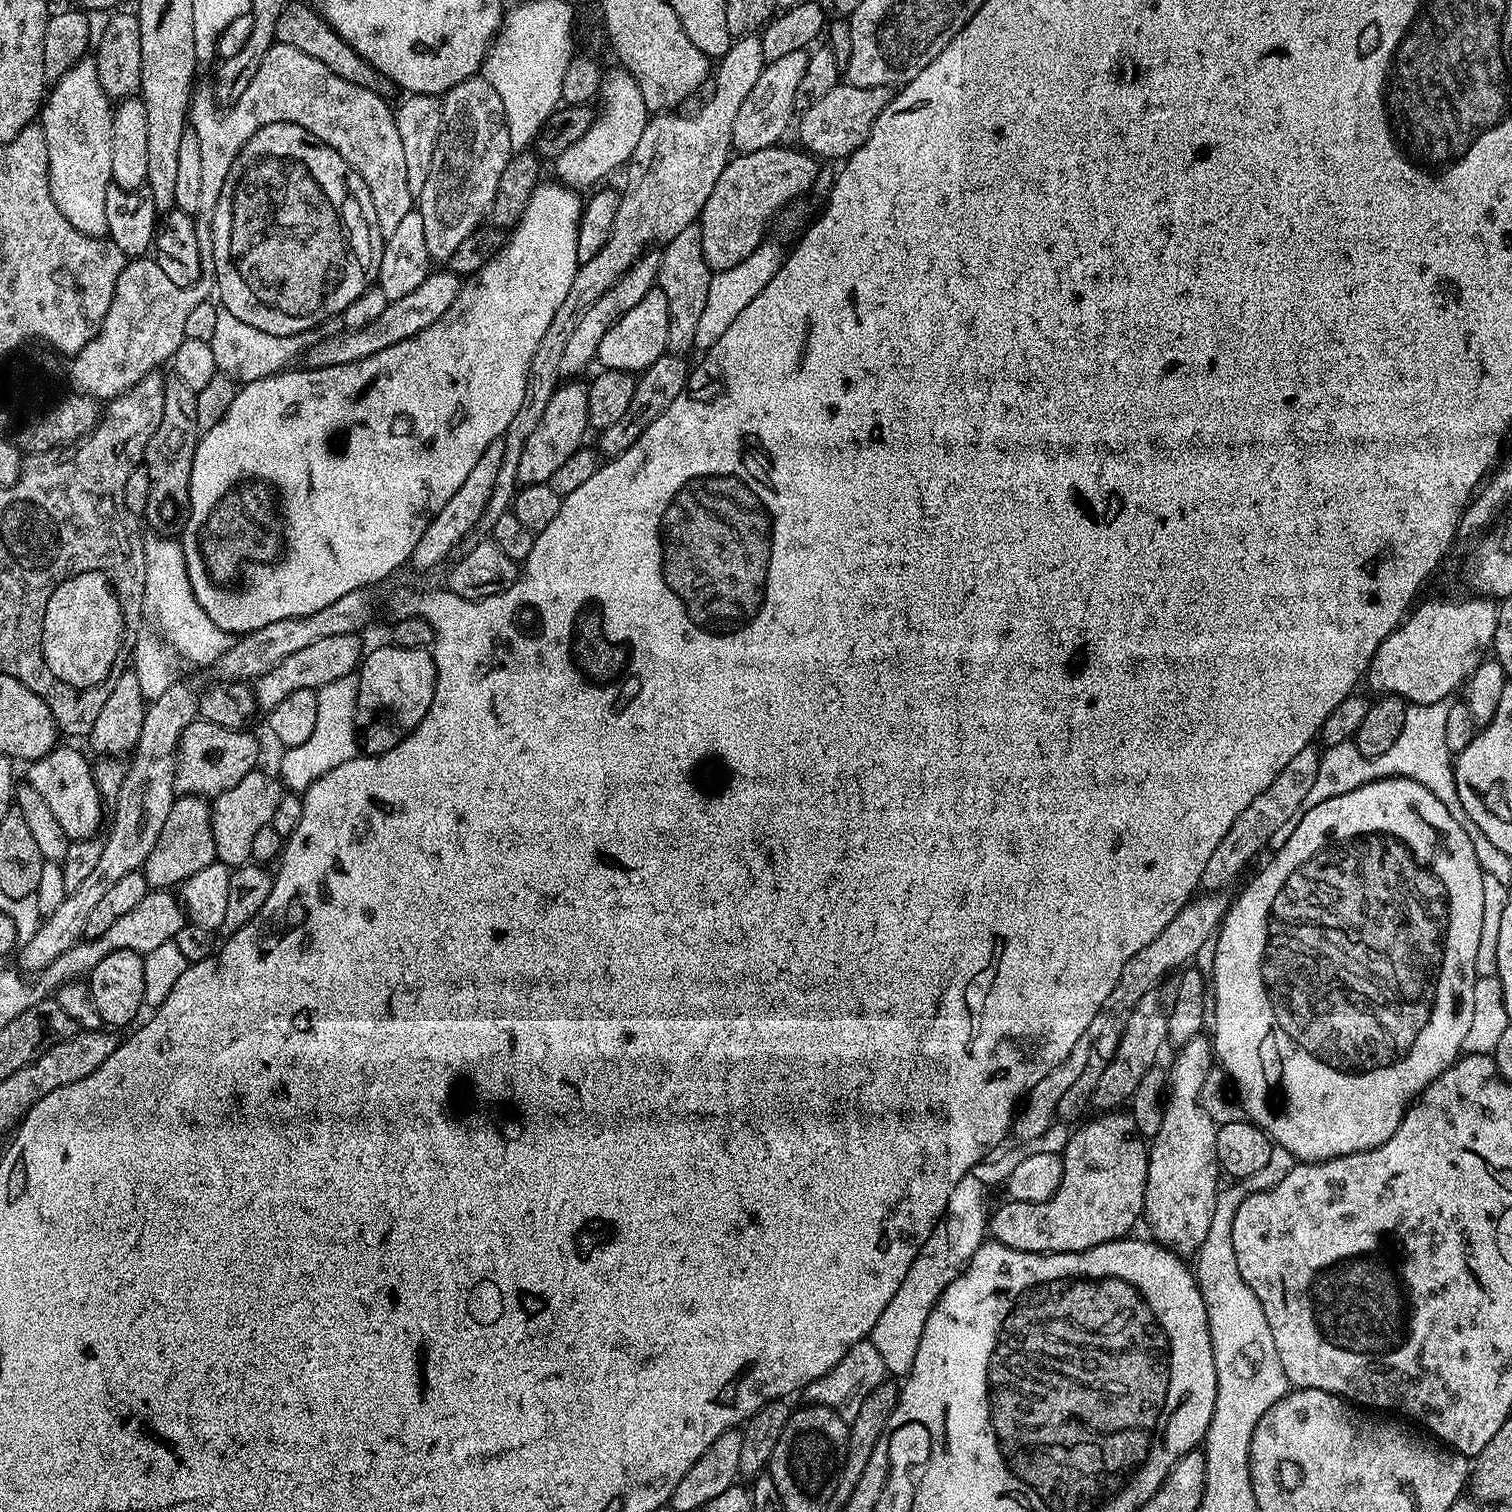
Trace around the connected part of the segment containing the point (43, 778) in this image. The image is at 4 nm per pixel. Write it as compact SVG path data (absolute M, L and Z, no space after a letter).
M57 746L41 760L31 761L27 765L27 783L38 792L41 798L50 806L54 818L62 822L62 830L66 830L69 841L87 840L97 835L100 828L100 819L105 819L106 808L102 803L102 797L96 779L92 773L93 765L76 748L63 748Z

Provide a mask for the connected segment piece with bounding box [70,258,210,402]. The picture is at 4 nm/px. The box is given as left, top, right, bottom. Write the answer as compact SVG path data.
M132 258L125 263L122 274L118 274L118 286L116 296L112 299L110 310L104 319L104 325L97 332L96 337L89 342L81 352L75 353L76 360L70 367L72 381L78 382L81 393L85 396L94 396L101 402L107 402L121 396L126 390L130 390L143 376L149 376L161 366L167 365L172 355L182 346L184 331L186 330L186 318L198 302L209 299L207 279L201 278L191 288L174 286L170 278L152 258Z

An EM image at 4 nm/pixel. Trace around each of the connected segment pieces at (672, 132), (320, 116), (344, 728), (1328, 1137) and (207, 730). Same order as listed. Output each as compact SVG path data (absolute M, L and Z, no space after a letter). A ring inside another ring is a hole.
M759 35L739 37L733 43L732 49L725 56L719 57L714 68L714 79L710 84L712 97L701 108L696 108L693 112L684 112L688 110L661 112L649 119L642 138L639 139L638 146L635 147L633 156L629 158L626 165L628 173L624 176L624 188L622 187L620 192L618 214L614 214L614 227L610 230L610 238L606 238L606 246L602 246L602 250L598 250L598 254L594 254L594 258L590 258L590 262L581 264L576 269L574 282L570 282L570 291L566 293L562 306L558 306L558 311L554 313L554 318L550 321L550 326L547 328L542 342L538 342L538 350L534 350L534 358L530 362L530 374L526 378L526 398L522 398L522 406L518 409L518 414L514 414L510 426L506 426L504 431L502 466L498 466L498 478L494 478L494 490L490 494L490 502L486 502L486 510L479 522L476 523L475 531L477 533L491 533L494 522L498 522L498 518L502 518L502 514L506 514L511 509L512 501L516 499L518 461L522 458L526 438L530 438L530 434L534 434L538 421L542 419L542 414L546 414L546 406L549 404L550 398L556 393L556 389L561 383L562 354L566 351L570 334L574 334L574 326L580 315L590 306L594 306L594 302L598 302L598 298L602 298L602 294L606 290L610 290L610 286L614 286L614 282L618 282L618 278L622 278L622 274L626 274L626 270L630 270L630 266L634 266L634 262L639 256L643 256L653 246L667 244L669 240L682 234L682 230L686 230L686 226L699 221L702 206L706 206L706 198L710 198L710 193L714 190L714 185L717 184L722 170L728 165L730 153L733 151L732 131L734 130L734 118L738 118L738 106L742 106L746 94L750 90L754 90L754 82L758 82L765 63Z
M277 43L262 59L258 74L251 79L242 96L220 110L222 112L217 116L218 103L213 89L197 87L188 106L188 123L202 146L203 207L210 210L216 205L238 154L255 132L274 122L290 122L302 126L326 146L334 148L359 174L370 190L378 230L385 238L392 235L401 219L414 208L414 194L406 183L406 161L396 113L393 105L388 105L384 98L379 92L338 78L334 70L326 70L326 66L310 58L310 54Z
M359 675L338 678L316 692L318 719L314 722L314 731L302 746L284 748L280 756L279 779L283 787L292 794L302 794L318 778L330 770L350 762L358 755L358 729L356 727L356 699L358 698Z
M1385 778L1314 806L1314 810L1301 815L1286 846L1275 852L1271 857L1273 860L1245 886L1244 893L1229 903L1228 912L1218 929L1214 940L1216 953L1212 956L1212 976L1210 972L1210 992L1214 997L1210 1039L1215 1059L1219 1067L1228 1073L1247 1119L1256 1127L1263 1128L1279 1147L1290 1150L1297 1161L1333 1160L1335 1156L1365 1152L1389 1140L1394 1130L1398 1130L1409 1105L1430 1086L1430 1082L1437 1080L1460 1059L1460 1047L1472 1032L1472 1023L1476 1020L1476 959L1478 941L1482 938L1482 878L1486 872L1480 869L1476 844L1468 837L1469 829L1452 817L1451 810L1442 801L1440 796L1430 794L1426 786L1418 786L1418 782ZM1263 1068L1280 1071L1284 1112L1277 1116L1272 1109L1276 1080L1260 1072Z
M195 719L186 730L182 730L180 735L180 746L176 758L176 790L177 793L186 796L202 796L205 798L215 798L230 786L238 786L246 774L257 771L260 760L260 744L251 736L251 731L238 728L223 728L217 724L212 724L209 720Z

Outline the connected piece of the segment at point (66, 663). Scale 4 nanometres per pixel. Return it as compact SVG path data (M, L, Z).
M83 571L60 583L51 594L43 615L43 660L56 678L78 690L101 685L109 679L120 648L123 649L124 619L108 576Z

